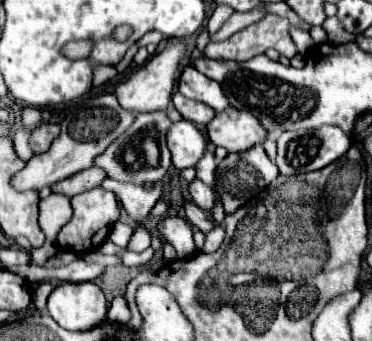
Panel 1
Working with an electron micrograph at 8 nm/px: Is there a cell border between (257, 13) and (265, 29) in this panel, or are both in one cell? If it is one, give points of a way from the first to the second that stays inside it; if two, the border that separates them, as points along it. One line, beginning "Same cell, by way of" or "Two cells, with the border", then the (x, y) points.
Two cells, with the border (209, 42), (214, 43), (227, 40), (232, 34), (236, 34), (236, 32), (251, 26), (254, 22), (259, 22), (265, 16), (265, 13)

